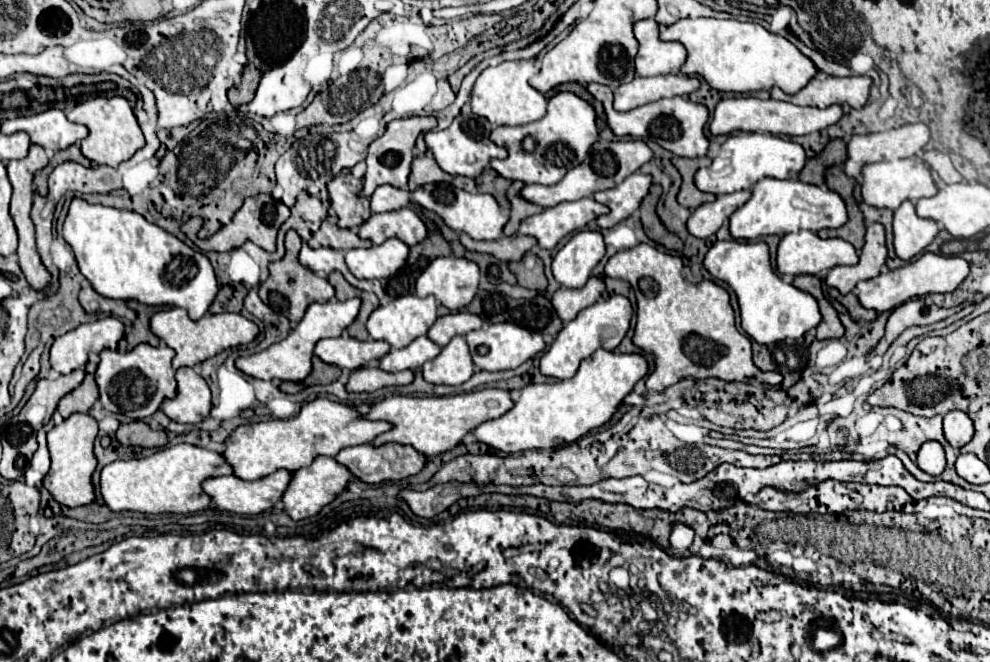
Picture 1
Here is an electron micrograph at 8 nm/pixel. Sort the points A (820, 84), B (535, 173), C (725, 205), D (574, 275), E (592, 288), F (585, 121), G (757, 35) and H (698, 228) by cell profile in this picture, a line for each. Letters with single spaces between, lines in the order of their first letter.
A
B F
C H
D
E
G

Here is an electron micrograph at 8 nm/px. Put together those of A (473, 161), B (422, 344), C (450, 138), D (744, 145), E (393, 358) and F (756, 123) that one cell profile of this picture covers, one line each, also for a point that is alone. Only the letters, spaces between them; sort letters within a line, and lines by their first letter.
A C
B E
D
F

